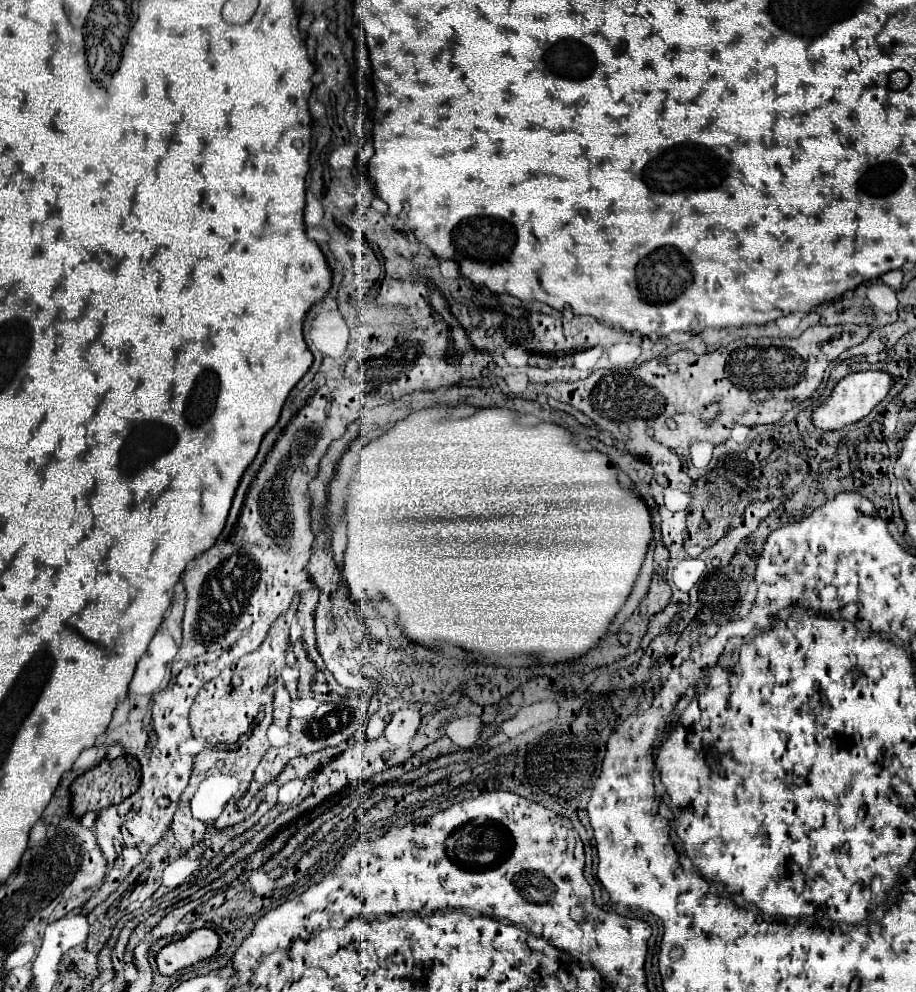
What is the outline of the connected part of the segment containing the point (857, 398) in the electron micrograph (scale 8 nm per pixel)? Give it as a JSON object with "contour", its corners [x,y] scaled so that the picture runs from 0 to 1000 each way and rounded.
{"contour":[[[939,374],[939,376],[928,376],[921,382],[917,382],[913,386],[913,390],[908,392],[906,400],[893,408],[886,414],[886,426],[895,432],[917,432],[919,428],[928,428],[939,424],[941,420],[945,420],[972,394],[976,382],[969,376],[963,374]]]}

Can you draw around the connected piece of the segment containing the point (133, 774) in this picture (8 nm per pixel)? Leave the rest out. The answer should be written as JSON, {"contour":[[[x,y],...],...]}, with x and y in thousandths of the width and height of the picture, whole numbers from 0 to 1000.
{"contour":[[[133,761],[120,769],[111,767],[109,771],[94,777],[76,791],[76,820],[81,824],[90,824],[96,818],[109,818],[120,811],[133,809],[138,803],[142,803],[151,795],[153,783],[155,783],[153,769],[142,761]]]}

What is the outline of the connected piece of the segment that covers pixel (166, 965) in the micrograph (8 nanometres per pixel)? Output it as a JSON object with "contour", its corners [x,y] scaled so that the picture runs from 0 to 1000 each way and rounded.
{"contour":[[[212,936],[201,947],[177,955],[170,963],[170,975],[177,983],[203,977],[234,963],[240,955],[240,945],[231,936]]]}

